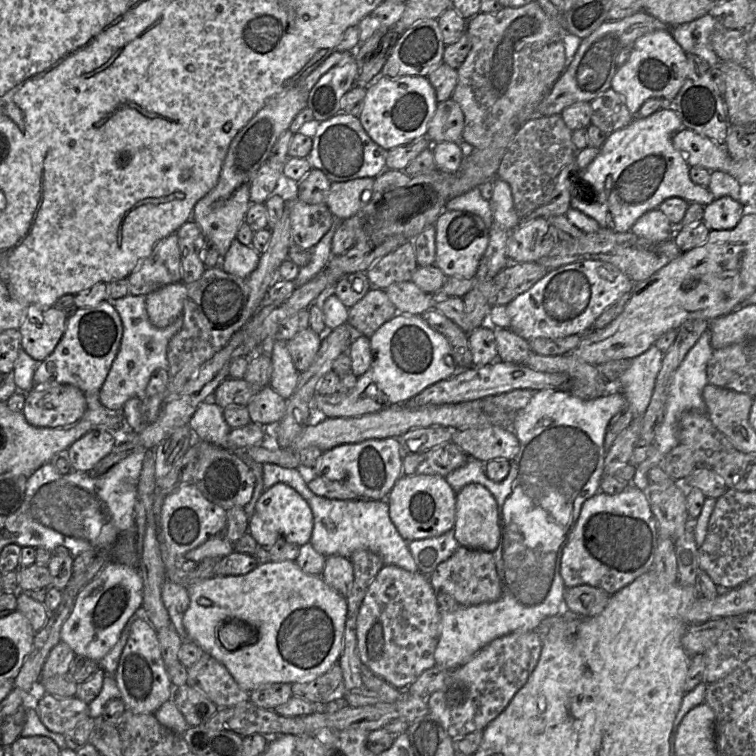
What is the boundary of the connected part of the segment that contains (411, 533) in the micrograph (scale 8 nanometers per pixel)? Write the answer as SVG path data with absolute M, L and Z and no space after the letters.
M402 475L387 496L390 519L407 542L440 536L454 527L456 495L445 477Z

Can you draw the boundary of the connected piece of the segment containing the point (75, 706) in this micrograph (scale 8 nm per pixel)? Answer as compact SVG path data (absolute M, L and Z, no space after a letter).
M46 693L37 697L37 712L48 730L65 734L89 716L89 706L75 696L59 697Z

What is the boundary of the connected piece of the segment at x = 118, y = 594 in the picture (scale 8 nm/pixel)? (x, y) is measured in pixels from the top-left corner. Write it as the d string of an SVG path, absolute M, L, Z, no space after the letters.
M108 563L78 594L74 608L62 625L60 638L76 655L101 661L119 640L129 620L142 607L143 581L137 568Z

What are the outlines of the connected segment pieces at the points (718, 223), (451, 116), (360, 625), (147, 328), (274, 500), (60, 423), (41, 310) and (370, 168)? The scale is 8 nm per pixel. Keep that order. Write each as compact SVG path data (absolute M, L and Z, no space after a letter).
M724 196L704 206L703 223L710 230L732 230L744 215L745 203Z
M449 98L439 102L432 120L429 122L427 137L431 143L462 141L464 114L459 104Z
M385 564L371 582L357 616L357 646L362 662L392 686L405 690L436 662L434 653L441 634L441 610L437 592L427 575Z
M127 295L111 301L120 315L123 335L119 351L100 389L101 403L111 411L121 412L124 404L133 397L144 398L151 374L156 369L169 370L167 347L170 339L182 328L183 315L165 328L155 327L146 310L146 295Z
M276 483L266 489L256 502L254 513L249 520L249 533L258 545L270 548L280 538L302 546L311 539L314 526L312 509L308 502L292 487Z
M70 384L34 385L26 393L22 413L35 427L62 428L79 421L87 408L84 393Z
M30 305L18 329L21 348L33 359L42 362L59 343L67 321L64 311L55 306Z
M347 113L315 123L312 150L307 157L311 166L321 170L332 182L347 182L358 178L376 178L386 168L388 150L367 134L359 117Z

